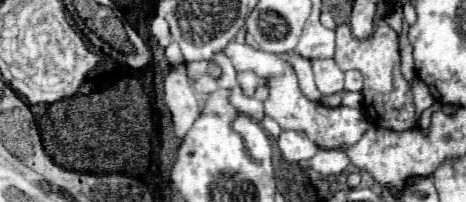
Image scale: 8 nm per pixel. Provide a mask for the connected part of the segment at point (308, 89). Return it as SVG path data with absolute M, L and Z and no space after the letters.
M289 51L289 53L281 53L279 55L283 61L287 61L295 75L297 75L297 81L299 81L299 87L301 87L301 93L309 99L309 101L319 101L321 99L321 93L317 91L315 87L315 81L313 81L313 71L311 71L311 65L307 59L303 59L301 55Z

